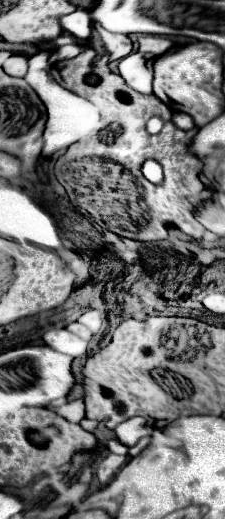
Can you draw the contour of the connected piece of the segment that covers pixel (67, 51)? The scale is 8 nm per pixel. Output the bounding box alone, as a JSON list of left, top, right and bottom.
[57,43,87,59]

